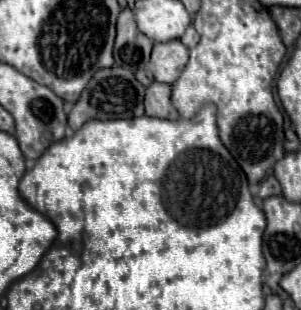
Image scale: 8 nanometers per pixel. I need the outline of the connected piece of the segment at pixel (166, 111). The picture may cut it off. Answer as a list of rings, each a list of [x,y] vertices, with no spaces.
[[[153,81],[145,93],[145,115],[161,119],[179,119],[177,109],[171,103],[171,87],[167,83]]]

